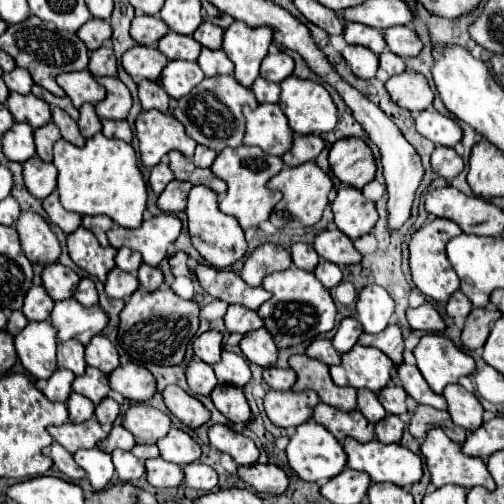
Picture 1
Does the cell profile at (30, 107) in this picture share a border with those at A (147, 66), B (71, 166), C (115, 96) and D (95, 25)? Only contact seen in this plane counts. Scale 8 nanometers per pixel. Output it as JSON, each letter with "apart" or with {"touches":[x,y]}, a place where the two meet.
{"A":"apart","B":"apart","C":"apart","D":"apart"}

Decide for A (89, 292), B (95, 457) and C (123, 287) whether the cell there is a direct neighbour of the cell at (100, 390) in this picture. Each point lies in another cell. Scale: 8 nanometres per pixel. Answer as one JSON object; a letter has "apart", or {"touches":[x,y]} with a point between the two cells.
{"A":"apart","B":"apart","C":"apart"}

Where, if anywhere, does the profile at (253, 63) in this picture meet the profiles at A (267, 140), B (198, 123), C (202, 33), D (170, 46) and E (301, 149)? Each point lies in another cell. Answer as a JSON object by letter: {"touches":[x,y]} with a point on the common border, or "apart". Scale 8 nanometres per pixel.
{"A":"apart","B":{"touches":[239,82]},"C":{"touches":[222,39]},"D":"apart","E":"apart"}

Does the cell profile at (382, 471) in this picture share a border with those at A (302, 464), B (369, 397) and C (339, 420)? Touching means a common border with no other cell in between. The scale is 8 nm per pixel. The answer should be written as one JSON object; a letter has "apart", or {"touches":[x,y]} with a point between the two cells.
{"A":{"touches":[344,452]},"B":"apart","C":{"touches":[358,440]}}

